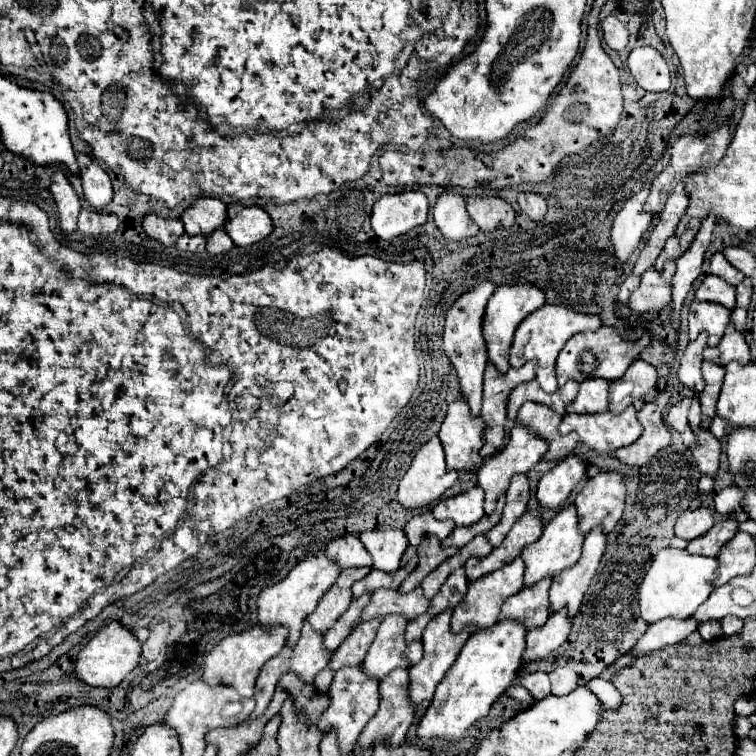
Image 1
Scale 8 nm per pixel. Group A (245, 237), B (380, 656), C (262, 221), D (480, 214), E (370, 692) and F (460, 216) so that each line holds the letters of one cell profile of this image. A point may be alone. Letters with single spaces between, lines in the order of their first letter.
A C
B
D
E
F

